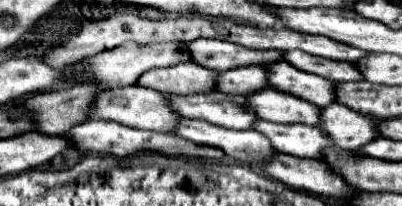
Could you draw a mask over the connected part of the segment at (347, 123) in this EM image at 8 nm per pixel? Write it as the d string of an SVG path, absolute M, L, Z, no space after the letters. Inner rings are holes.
M332 103L330 107L322 109L322 123L318 127L346 151L356 151L380 137L378 119L372 115L362 115L340 103Z

